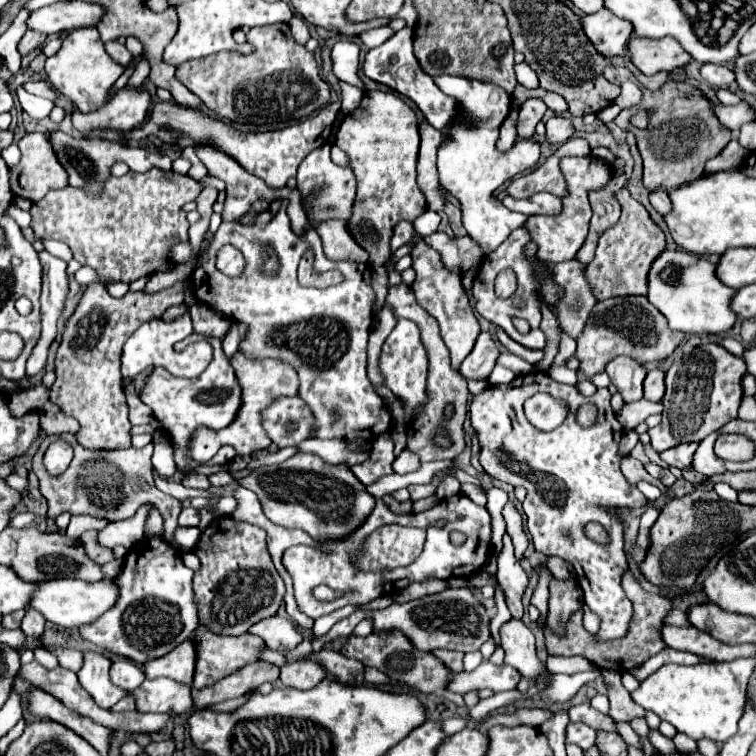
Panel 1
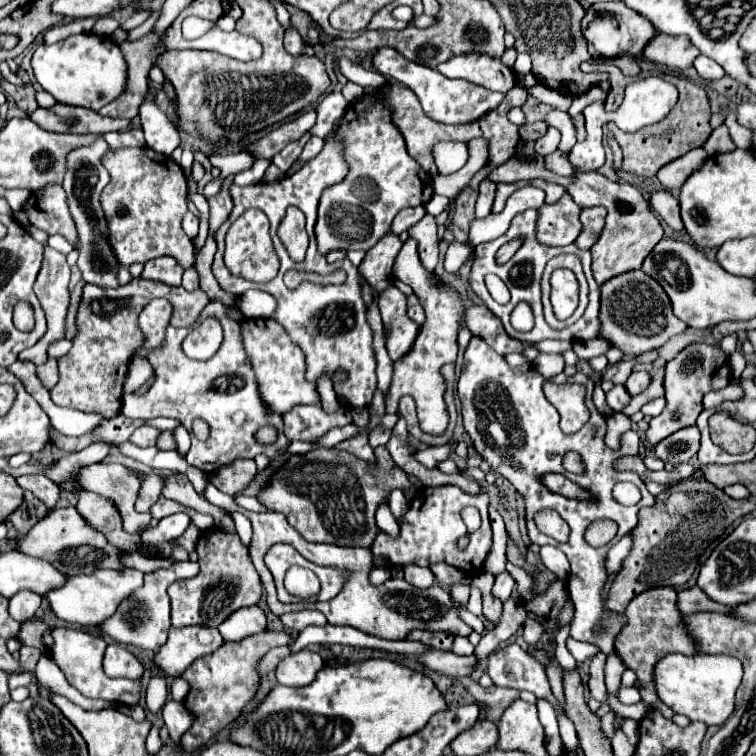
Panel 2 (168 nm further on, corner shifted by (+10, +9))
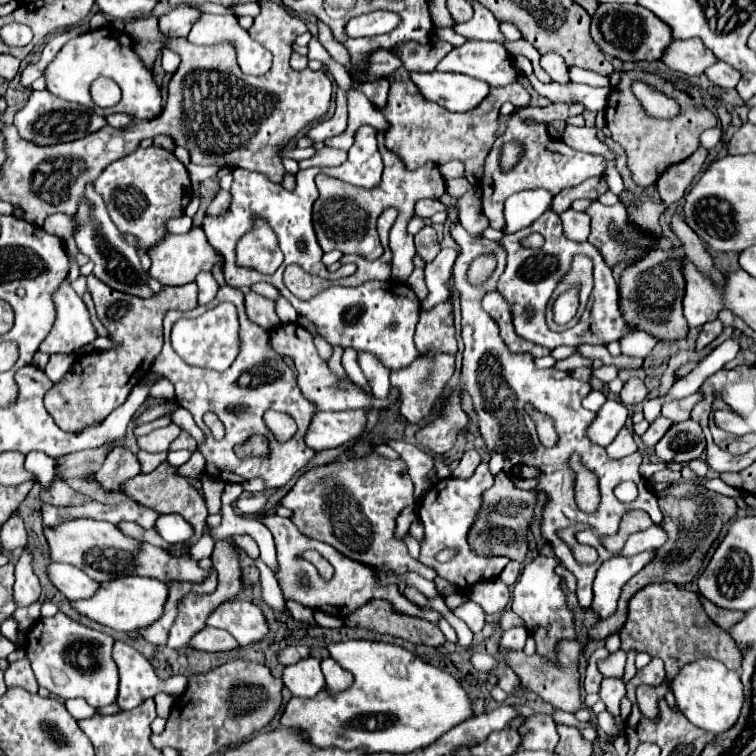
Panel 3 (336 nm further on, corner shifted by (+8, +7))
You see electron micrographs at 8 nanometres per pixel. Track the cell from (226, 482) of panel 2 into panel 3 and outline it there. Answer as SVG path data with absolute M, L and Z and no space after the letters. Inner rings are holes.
M164 461L160 467L156 467L152 473L148 473L148 475L136 475L134 479L130 479L130 481L124 485L124 491L126 491L126 497L132 497L132 499L136 499L138 503L142 503L142 505L146 505L146 507L150 507L150 509L156 509L156 511L160 511L160 513L178 513L178 515L182 515L182 517L192 525L194 535L192 535L188 541L184 541L184 543L180 543L180 545L174 545L172 549L166 549L168 553L178 555L178 557L188 555L190 547L192 547L194 543L198 543L198 539L202 537L202 533L204 533L204 529L206 529L206 517L208 517L206 499L200 497L200 493L188 483L186 477L178 477L178 475L176 475L176 469L170 467L166 461Z

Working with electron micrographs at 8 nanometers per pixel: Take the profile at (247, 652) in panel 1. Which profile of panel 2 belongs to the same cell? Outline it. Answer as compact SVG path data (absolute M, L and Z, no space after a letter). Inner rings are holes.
M264 631L246 637L244 641L238 643L224 643L220 649L216 649L216 653L200 657L200 661L194 661L182 673L182 677L190 683L190 693L184 699L184 705L194 715L192 727L182 735L182 747L186 753L200 749L214 735L218 735L222 729L226 729L230 723L234 723L240 715L246 713L250 701L256 697L260 689L258 663L272 647L280 645L290 645L290 635Z

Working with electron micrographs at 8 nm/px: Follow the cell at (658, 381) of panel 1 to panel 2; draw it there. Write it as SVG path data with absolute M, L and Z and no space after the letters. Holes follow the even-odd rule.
M632 371L632 375L624 383L624 387L630 393L630 397L634 397L634 395L642 393L648 387L648 383L650 383L650 375L646 371Z

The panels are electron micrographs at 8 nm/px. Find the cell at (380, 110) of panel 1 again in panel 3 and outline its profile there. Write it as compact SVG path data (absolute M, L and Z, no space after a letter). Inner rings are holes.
M384 135L378 137L378 151L384 161L384 173L382 173L380 185L374 189L354 187L334 177L316 177L320 197L314 203L314 229L316 229L318 243L326 253L338 249L342 253L356 253L372 261L382 255L382 247L380 247L380 239L376 231L376 219L380 217L384 209L394 207L398 211L398 219L389 233L389 246L392 249L392 275L394 275L394 281L406 281L414 269L412 257L416 253L414 239L406 233L406 225L414 213L416 201L438 199L444 193L444 185L442 185L442 177L436 163L426 163L410 171L402 163L402 159L396 159L396 155L384 147Z

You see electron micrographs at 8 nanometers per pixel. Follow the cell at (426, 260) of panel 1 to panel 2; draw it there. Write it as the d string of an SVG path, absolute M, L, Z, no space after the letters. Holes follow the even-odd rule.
M412 237L400 249L396 261L394 261L394 267L392 267L392 275L394 275L394 279L400 279L402 283L408 283L414 289L416 297L420 299L420 303L426 311L426 321L424 321L424 325L420 325L420 331L416 335L412 349L394 363L394 377L392 377L390 395L386 401L386 413L396 413L398 399L402 395L412 395L416 403L420 427L428 434L439 436L444 433L449 421L446 403L444 403L446 383L444 383L444 377L440 375L440 369L446 363L454 363L456 355L458 355L456 339L458 339L458 319L460 319L460 313L464 311L462 299L448 285L432 283L430 273L422 267L418 244Z

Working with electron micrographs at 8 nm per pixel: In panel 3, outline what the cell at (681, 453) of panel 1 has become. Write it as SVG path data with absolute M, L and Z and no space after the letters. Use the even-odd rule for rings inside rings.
M682 421L674 423L670 431L656 443L656 455L660 461L676 461L688 463L698 459L706 449L706 439L702 427L696 421Z

